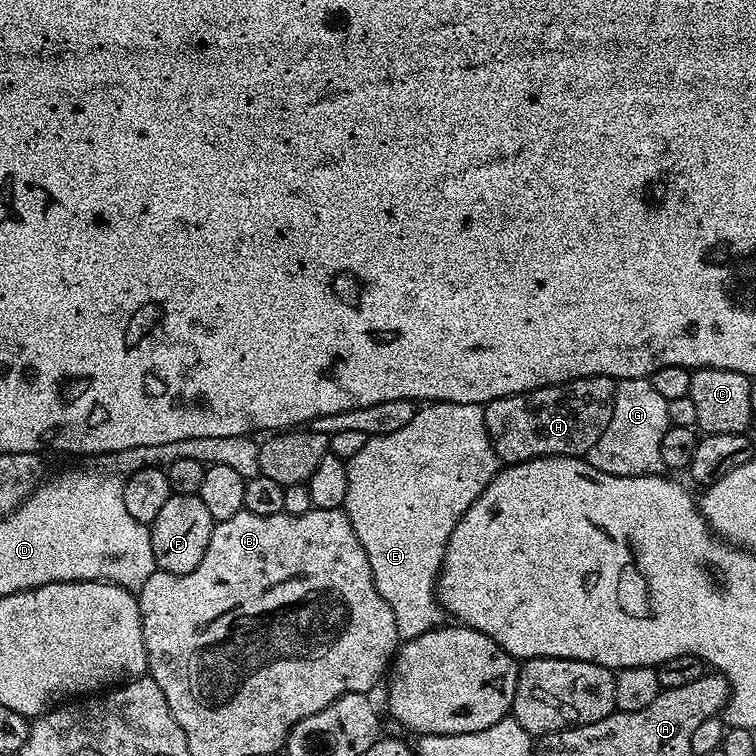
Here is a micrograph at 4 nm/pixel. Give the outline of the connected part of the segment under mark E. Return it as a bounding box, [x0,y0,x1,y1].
[343,400,498,641]

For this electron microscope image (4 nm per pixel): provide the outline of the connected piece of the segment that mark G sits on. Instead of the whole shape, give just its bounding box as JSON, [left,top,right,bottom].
[586,379,670,476]

